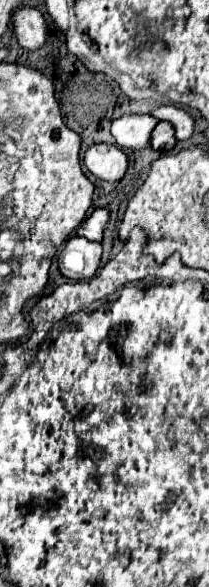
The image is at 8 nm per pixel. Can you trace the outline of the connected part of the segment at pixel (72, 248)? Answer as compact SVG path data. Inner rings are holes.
M73 236L59 254L58 264L61 274L73 280L89 280L99 268L101 250L103 250L101 242L91 242L87 238Z

